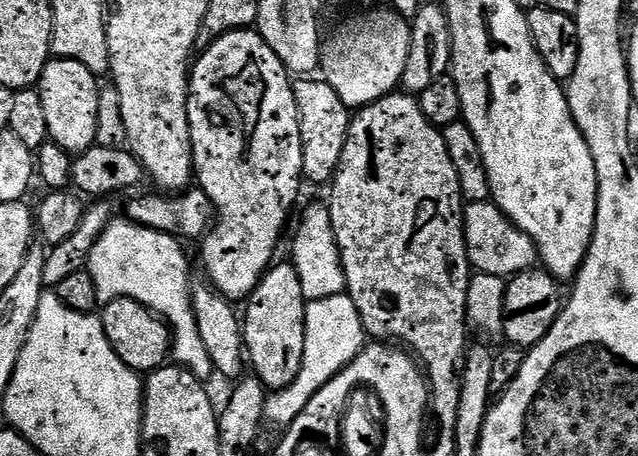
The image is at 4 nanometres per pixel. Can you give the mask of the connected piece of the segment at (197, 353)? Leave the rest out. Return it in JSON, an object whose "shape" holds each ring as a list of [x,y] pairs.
{"shape":[[[115,217],[93,247],[87,267],[95,282],[100,304],[114,299],[132,299],[154,311],[171,328],[174,362],[207,381],[212,378],[213,368],[209,349],[205,349],[201,332],[197,330],[197,317],[191,304],[193,278],[182,245],[176,236],[142,227],[126,217]]]}

